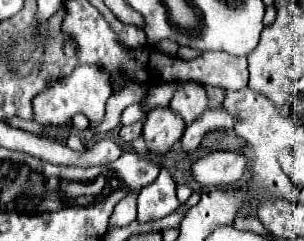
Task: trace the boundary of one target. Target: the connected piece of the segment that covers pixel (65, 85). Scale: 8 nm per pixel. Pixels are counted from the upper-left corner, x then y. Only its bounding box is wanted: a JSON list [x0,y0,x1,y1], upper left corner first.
[34,63,111,127]

